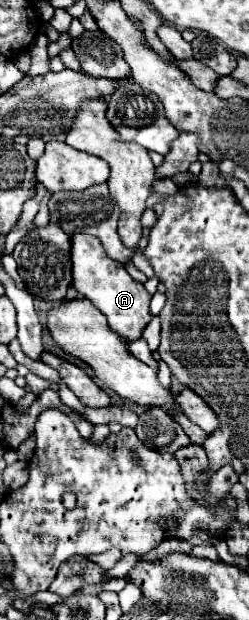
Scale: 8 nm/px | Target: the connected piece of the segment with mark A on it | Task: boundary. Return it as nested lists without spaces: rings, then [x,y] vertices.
[[[73,233],[71,235],[71,273],[73,273],[73,287],[87,297],[99,311],[105,313],[109,327],[123,339],[131,341],[141,337],[143,327],[149,323],[149,301],[151,295],[143,287],[143,283],[135,281],[123,265],[111,261],[111,257],[103,251],[99,239],[87,233]]]

